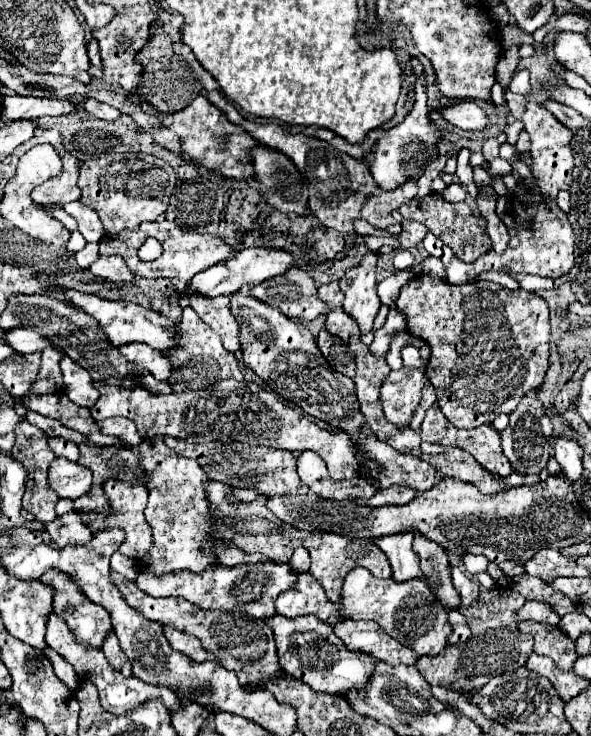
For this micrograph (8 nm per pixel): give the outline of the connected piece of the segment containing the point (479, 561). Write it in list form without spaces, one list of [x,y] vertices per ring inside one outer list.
[[[463,553],[463,565],[465,565],[465,569],[467,569],[467,573],[471,573],[471,575],[477,575],[477,573],[481,573],[481,571],[485,571],[487,569],[487,557],[483,557],[483,555],[471,555],[471,553]]]

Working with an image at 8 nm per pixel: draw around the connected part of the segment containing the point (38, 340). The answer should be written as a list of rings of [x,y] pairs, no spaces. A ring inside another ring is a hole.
[[[17,327],[7,333],[7,343],[11,343],[11,347],[15,347],[17,353],[37,353],[37,351],[43,351],[43,349],[57,349],[51,341],[44,337],[38,337],[36,332],[30,331],[30,329],[23,329],[23,327]]]

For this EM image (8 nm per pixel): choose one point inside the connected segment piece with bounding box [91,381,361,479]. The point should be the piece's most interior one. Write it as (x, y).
(246, 413)

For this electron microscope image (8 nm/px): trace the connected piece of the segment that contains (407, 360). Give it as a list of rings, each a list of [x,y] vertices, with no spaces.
[[[410,344],[403,347],[401,355],[403,355],[403,363],[405,363],[405,365],[413,365],[413,367],[420,369],[425,369],[427,365],[427,361],[420,357],[418,349]]]

